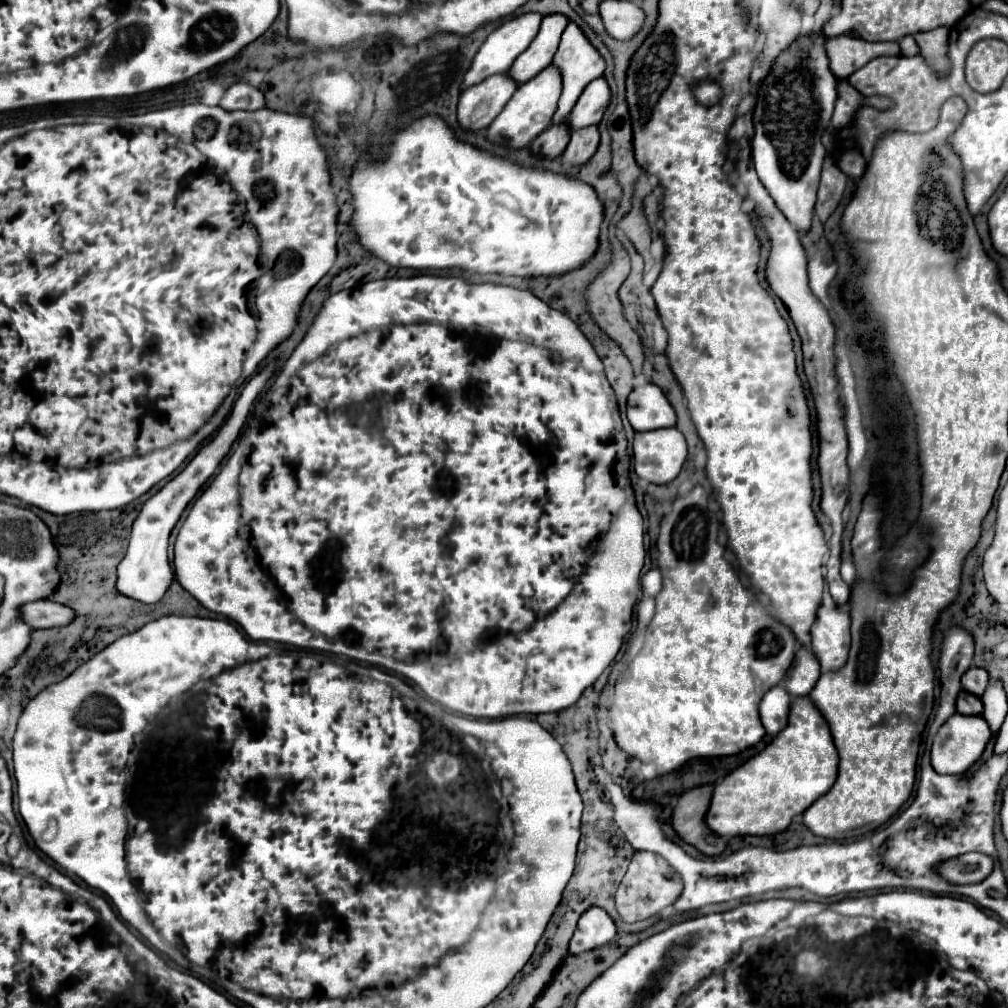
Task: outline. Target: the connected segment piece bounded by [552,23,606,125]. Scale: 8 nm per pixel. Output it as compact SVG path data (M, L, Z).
M568 23L566 29L564 29L564 33L562 33L560 47L558 47L558 51L556 51L554 59L552 59L552 65L558 67L560 77L562 77L562 95L560 95L558 109L556 109L554 119L552 119L552 125L558 125L558 123L562 123L570 115L572 107L576 105L576 101L582 95L582 91L586 89L586 85L592 83L594 79L598 79L604 73L606 63L600 57L600 53L590 45L590 41L584 37L584 33L580 31L580 27L576 23Z

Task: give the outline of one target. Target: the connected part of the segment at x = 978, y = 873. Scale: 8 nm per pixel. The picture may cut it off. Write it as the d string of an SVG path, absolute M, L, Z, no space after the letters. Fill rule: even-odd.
M966 853L966 855L960 855L958 859L948 859L936 869L944 879L958 885L966 885L966 883L978 883L986 879L986 875L992 873L992 867L994 867L994 861L990 855Z

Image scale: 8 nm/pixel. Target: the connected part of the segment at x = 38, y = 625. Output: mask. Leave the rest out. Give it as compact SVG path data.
M40 599L34 603L24 603L20 607L20 617L26 625L34 629L42 629L42 627L60 627L70 623L70 619L74 619L74 611L62 607L60 603Z

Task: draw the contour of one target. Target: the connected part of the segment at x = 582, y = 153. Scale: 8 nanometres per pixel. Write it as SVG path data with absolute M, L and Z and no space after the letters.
M584 127L570 133L570 143L562 155L562 167L584 165L598 147L598 127Z

